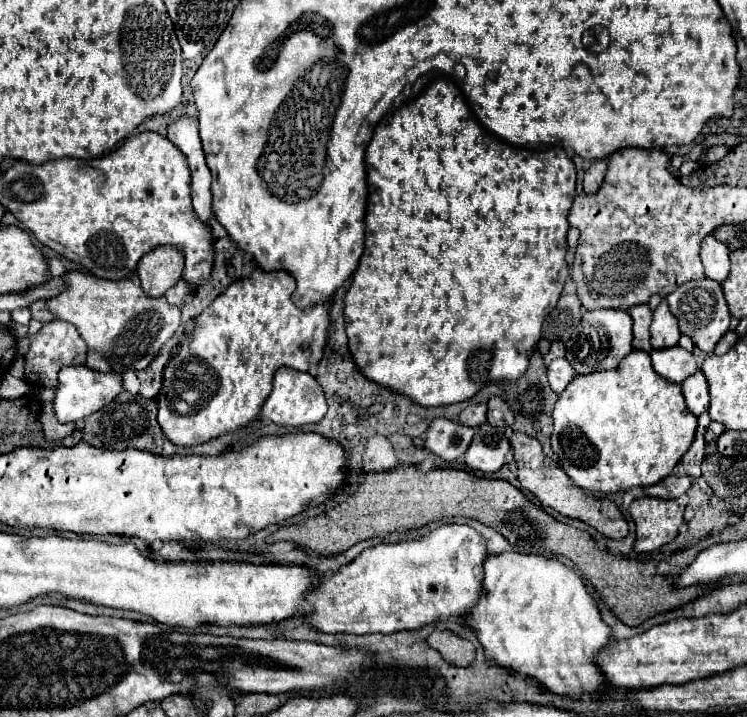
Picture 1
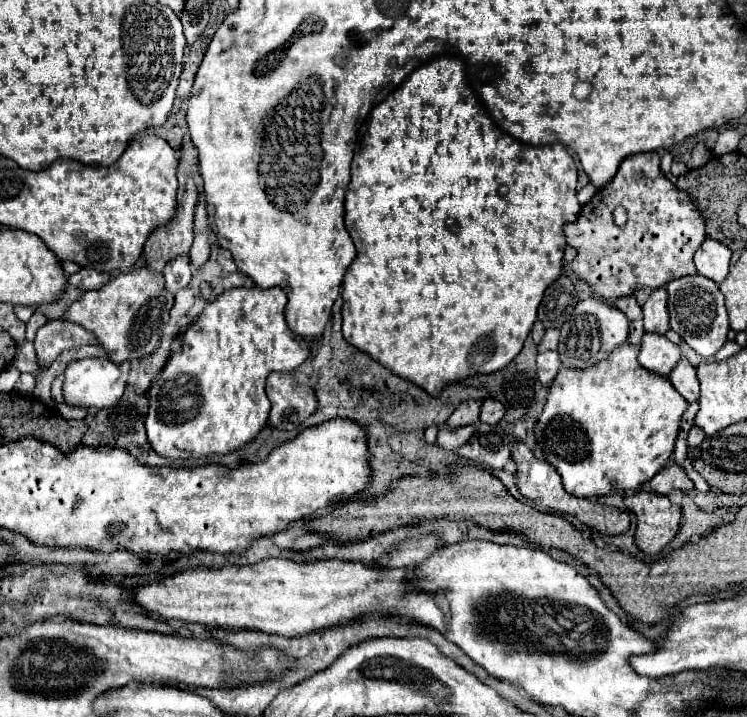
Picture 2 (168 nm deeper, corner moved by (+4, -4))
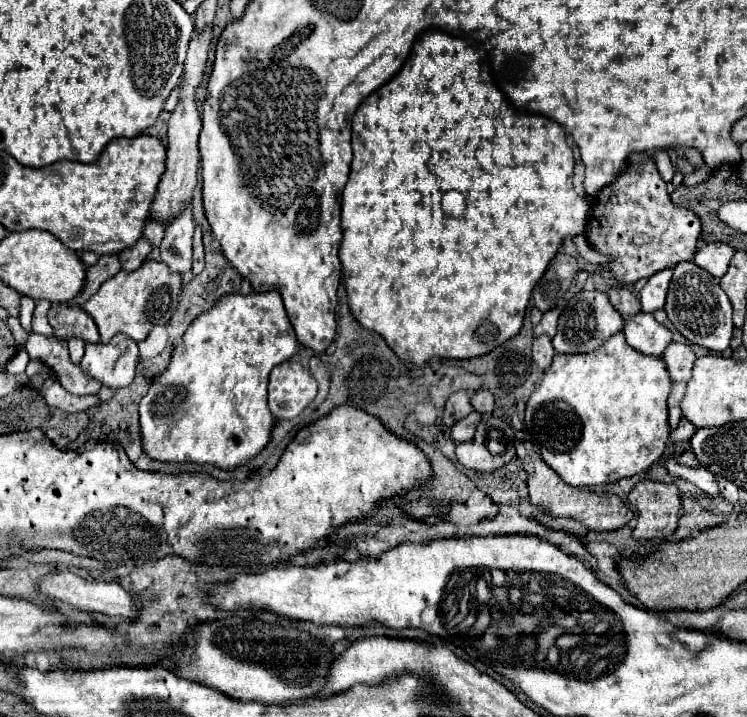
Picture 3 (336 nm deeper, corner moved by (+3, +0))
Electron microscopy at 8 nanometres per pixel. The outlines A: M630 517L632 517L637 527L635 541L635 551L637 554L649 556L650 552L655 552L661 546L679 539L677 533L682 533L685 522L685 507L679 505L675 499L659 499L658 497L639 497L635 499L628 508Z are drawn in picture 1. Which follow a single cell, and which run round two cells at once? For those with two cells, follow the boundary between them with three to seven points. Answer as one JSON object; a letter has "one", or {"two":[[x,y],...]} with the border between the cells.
{"A":"one"}

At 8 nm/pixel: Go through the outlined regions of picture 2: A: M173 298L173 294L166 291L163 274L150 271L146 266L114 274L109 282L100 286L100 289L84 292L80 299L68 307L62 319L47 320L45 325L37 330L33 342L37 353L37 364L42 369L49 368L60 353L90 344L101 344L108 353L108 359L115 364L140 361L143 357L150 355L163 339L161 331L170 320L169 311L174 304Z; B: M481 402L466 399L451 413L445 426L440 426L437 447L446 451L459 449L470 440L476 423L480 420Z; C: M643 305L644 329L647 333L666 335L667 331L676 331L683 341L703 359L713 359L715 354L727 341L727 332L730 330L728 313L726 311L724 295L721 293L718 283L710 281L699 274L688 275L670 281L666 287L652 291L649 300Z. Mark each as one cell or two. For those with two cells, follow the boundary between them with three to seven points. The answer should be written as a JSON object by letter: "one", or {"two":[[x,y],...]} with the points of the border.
{"A":{"two":[[63,318],[84,327],[93,335],[98,343]]},"B":{"two":[[445,424],[453,428],[467,424],[474,425]]},"C":{"two":[[666,287],[666,308],[669,315],[670,329]]}}

